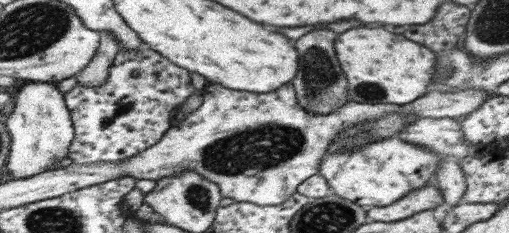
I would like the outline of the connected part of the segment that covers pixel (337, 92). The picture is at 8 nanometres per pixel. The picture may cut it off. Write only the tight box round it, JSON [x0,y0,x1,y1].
[293,30,349,114]

